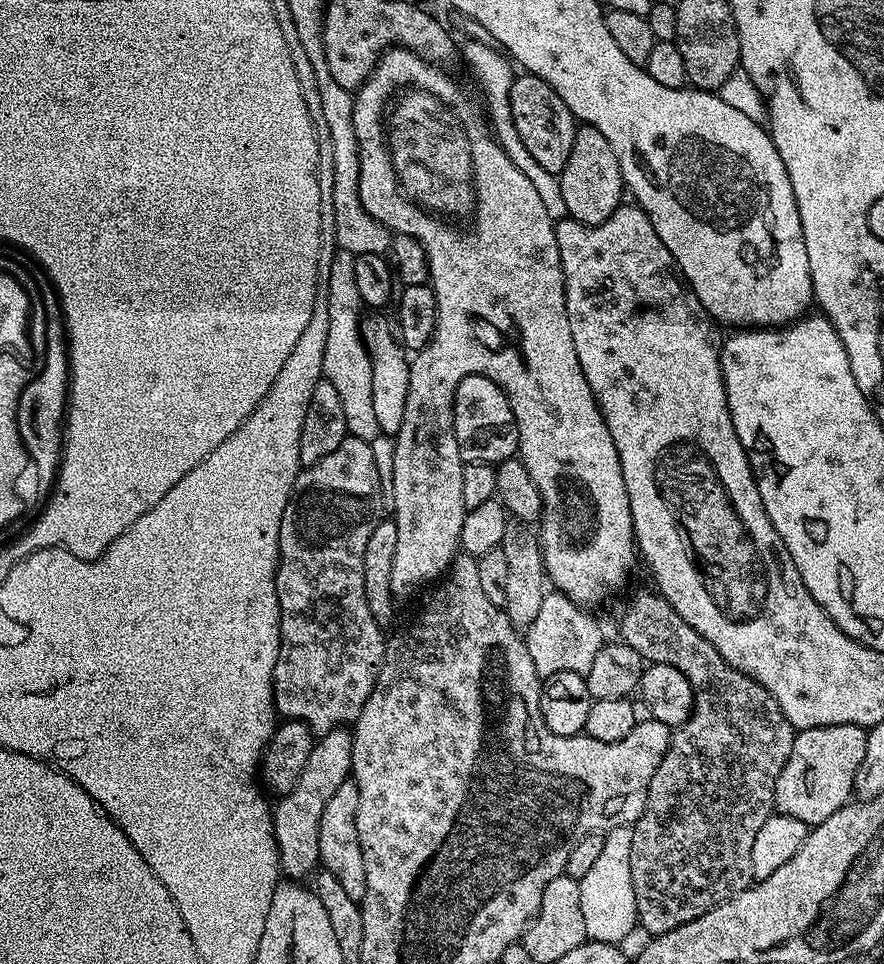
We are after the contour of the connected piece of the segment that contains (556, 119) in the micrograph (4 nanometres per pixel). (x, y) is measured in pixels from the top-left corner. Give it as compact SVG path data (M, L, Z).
M520 74L510 86L510 108L526 150L530 150L535 160L544 169L550 170L550 174L559 176L570 158L570 150L574 146L578 127L576 117L568 109L566 102L562 102L560 93L555 92L542 78L531 74Z

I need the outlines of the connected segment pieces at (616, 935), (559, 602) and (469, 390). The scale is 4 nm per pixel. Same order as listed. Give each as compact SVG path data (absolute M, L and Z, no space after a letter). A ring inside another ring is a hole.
M612 828L603 833L602 851L593 868L580 882L582 918L586 918L588 940L619 945L632 931L637 931L634 882L630 882L630 842L632 828Z
M559 590L549 591L542 598L542 610L538 610L538 618L534 618L532 625L526 629L530 658L534 662L534 670L541 678L563 672L584 676L594 663L594 654L598 654L598 650L606 643L599 622L579 606L573 597L565 596Z
M462 376L452 397L454 414L454 434L458 438L460 457L474 464L499 465L501 460L511 460L517 455L520 446L520 432L516 428L516 419L510 410L506 394L488 376Z

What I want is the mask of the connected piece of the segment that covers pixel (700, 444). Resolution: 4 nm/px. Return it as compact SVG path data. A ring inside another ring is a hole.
M637 205L617 208L616 212L610 214L610 218L606 218L606 222L601 224L580 224L576 220L565 218L556 224L556 237L558 254L562 258L566 310L570 318L570 334L574 334L574 350L578 350L578 362L594 394L596 405L604 415L604 424L610 430L610 438L614 438L614 446L618 450L622 466L622 478L626 482L626 494L630 498L632 535L636 537L639 555L648 563L648 568L656 579L655 591L663 596L666 602L670 602L673 610L702 638L710 638L710 643L730 666L758 681L776 700L780 712L794 729L812 728L812 720L832 720L832 700L840 696L836 688L844 688L844 684L848 684L848 676L852 676L852 668L860 668L860 656L864 656L864 652L860 652L860 648L852 648L848 639L844 640L845 632L834 621L824 624L826 610L818 602L814 602L810 590L806 590L798 574L798 566L794 566L794 558L790 558L778 530L774 530L762 506L762 494L758 494L756 476L748 461L748 452L734 430L734 422L728 409L724 371L720 368L720 348L712 341L712 317L678 275L670 250L666 250L650 218ZM710 600L718 602L722 614L716 612Z

